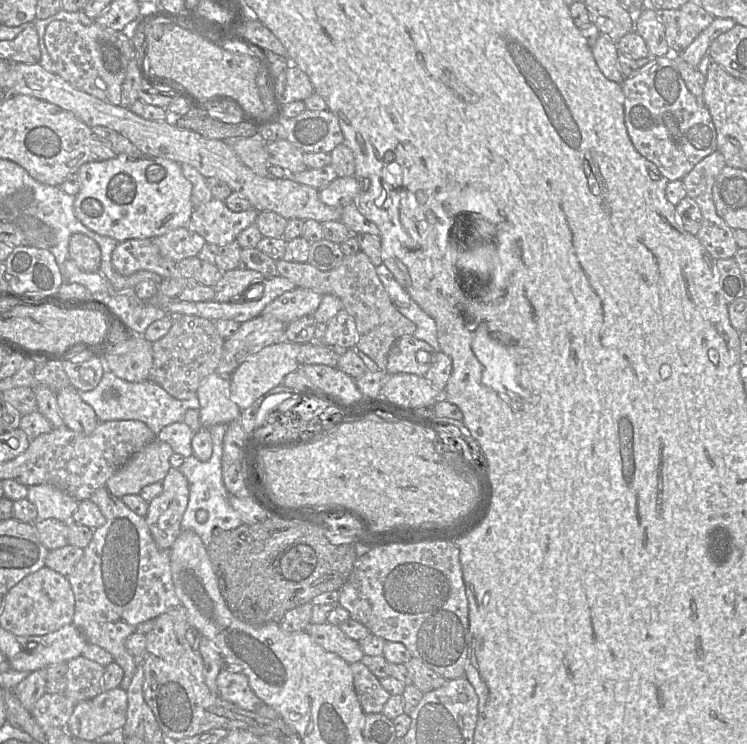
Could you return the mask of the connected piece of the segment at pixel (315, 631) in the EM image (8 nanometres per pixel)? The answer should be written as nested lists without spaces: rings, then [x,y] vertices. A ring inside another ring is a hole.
[[[310,623],[305,631],[324,650],[337,654],[348,664],[359,662],[364,656],[359,642],[348,637],[339,625]]]

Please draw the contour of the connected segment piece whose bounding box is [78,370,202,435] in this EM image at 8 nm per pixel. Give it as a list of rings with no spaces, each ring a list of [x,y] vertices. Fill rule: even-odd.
[[[105,370],[100,382],[93,390],[78,392],[81,399],[93,408],[99,422],[112,420],[139,420],[145,423],[155,435],[157,435],[165,426],[181,421],[186,423],[194,432],[197,432],[202,428],[199,420],[200,405],[197,396],[192,396],[185,400],[176,399],[150,379],[141,382],[128,382],[118,378],[110,370]],[[109,388],[117,390],[117,398],[104,398],[104,393]]]

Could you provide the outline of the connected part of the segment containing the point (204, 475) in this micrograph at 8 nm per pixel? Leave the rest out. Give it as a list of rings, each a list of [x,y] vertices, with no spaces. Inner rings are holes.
[[[216,424],[209,428],[212,438],[212,455],[208,461],[202,462],[194,455],[191,455],[185,458],[183,464],[178,468],[186,477],[189,485],[189,499],[182,517],[181,529],[195,532],[201,538],[205,547],[209,546],[212,539],[212,531],[215,528],[233,530],[243,524],[240,515],[229,503],[230,494],[223,483],[222,454],[226,426],[224,424]],[[198,510],[205,510],[208,514],[204,523],[199,523],[196,519]]]

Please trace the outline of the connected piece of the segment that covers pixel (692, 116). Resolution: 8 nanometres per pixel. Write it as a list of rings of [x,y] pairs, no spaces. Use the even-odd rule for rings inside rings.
[[[671,52],[650,60],[635,75],[625,78],[621,86],[628,135],[635,149],[654,163],[668,181],[681,180],[698,162],[717,150],[717,134],[710,112],[704,104],[698,103],[688,90]]]

